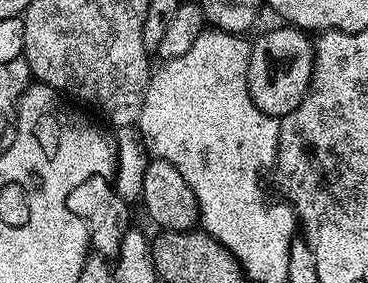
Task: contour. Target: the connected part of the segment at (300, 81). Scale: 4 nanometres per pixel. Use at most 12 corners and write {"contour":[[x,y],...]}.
{"contour":[[278,25],[250,40],[261,113],[293,113],[311,88],[312,36]]}

